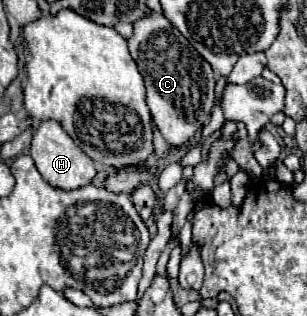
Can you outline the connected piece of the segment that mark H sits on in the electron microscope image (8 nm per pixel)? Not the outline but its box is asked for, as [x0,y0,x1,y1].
[31,120,97,190]

